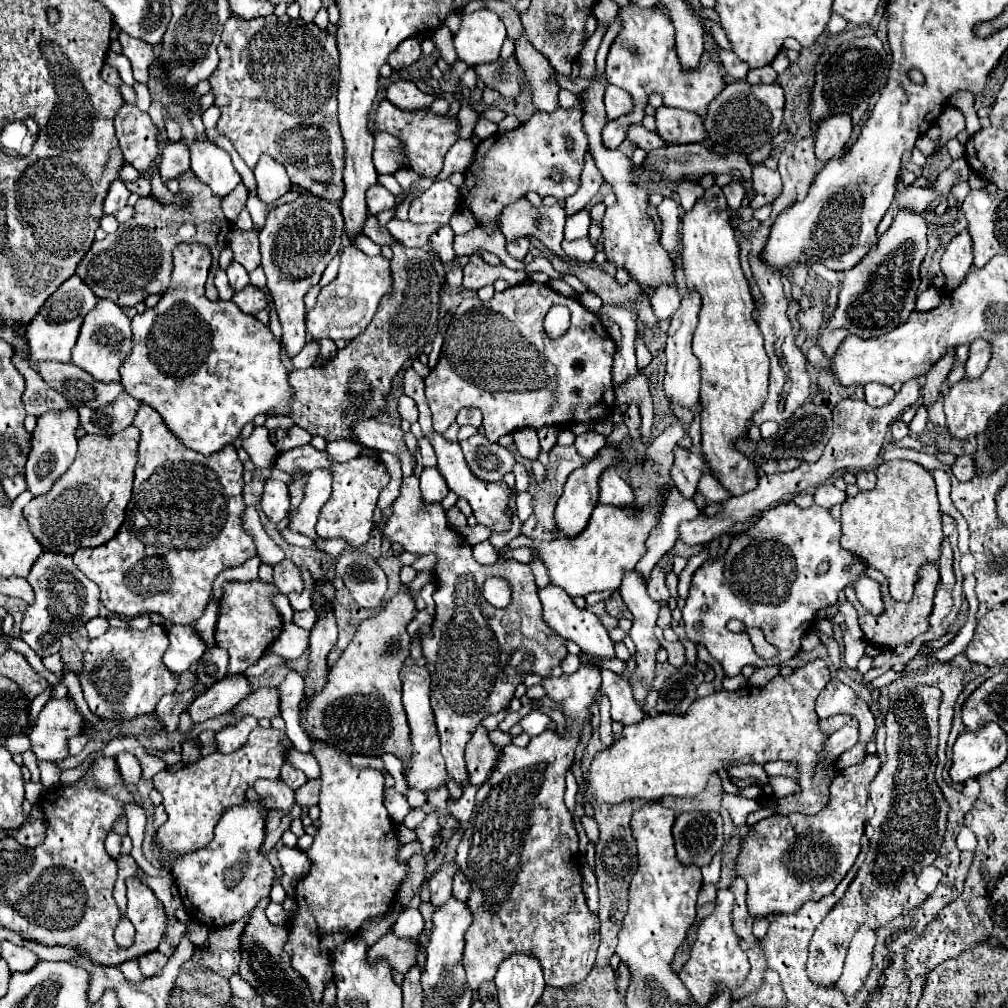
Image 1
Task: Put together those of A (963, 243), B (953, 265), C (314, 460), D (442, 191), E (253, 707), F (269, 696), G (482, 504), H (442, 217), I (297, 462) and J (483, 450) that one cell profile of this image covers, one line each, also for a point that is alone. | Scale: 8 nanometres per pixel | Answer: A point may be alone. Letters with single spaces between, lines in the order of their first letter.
A B
C I
D H
E F
G
J

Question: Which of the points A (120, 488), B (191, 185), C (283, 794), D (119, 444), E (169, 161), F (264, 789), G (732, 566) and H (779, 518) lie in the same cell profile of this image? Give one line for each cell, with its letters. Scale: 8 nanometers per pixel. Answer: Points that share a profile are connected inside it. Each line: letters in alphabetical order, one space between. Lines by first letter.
A D
B
C F
E
G H

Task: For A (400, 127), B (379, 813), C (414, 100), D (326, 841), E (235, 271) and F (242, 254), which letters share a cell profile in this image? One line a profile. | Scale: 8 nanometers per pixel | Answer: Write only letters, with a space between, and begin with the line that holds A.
A
B D
C
E
F

